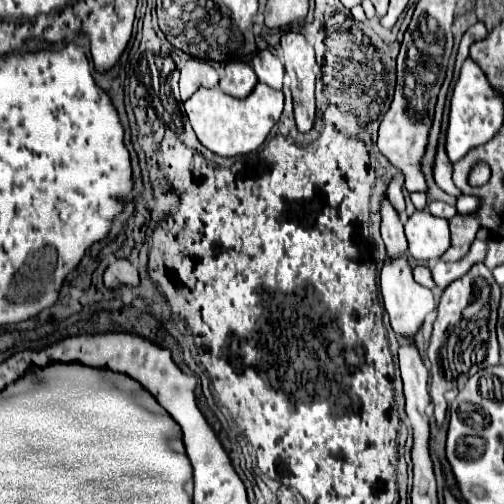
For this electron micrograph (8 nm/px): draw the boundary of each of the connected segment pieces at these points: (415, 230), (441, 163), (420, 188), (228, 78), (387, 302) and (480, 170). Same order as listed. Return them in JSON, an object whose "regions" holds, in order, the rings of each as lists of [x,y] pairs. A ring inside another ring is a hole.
{"regions":[[[[417,210],[409,216],[405,222],[405,236],[409,242],[409,254],[419,262],[439,260],[451,246],[449,222],[427,210]]],[[[437,146],[437,154],[435,154],[435,162],[433,162],[433,178],[435,178],[437,186],[441,190],[445,190],[447,194],[453,194],[453,196],[461,194],[451,180],[451,162],[447,160],[447,154],[441,146]]],[[[407,58],[399,60],[397,66],[397,84],[389,110],[385,112],[381,126],[379,126],[379,140],[377,146],[379,150],[385,154],[385,158],[399,170],[403,170],[405,174],[405,188],[408,192],[425,192],[427,184],[425,178],[419,170],[419,160],[425,152],[425,144],[427,144],[427,134],[429,134],[429,126],[431,126],[431,118],[425,114],[421,120],[417,120],[415,116],[409,114],[409,102],[405,92],[405,76],[407,76]]],[[[229,62],[225,66],[225,76],[219,82],[219,88],[233,98],[245,98],[257,84],[257,76],[247,62]]],[[[407,254],[399,256],[399,258],[385,258],[383,270],[381,270],[381,294],[383,294],[383,306],[391,318],[391,328],[395,330],[397,338],[399,336],[415,336],[419,326],[423,324],[425,316],[435,310],[435,298],[433,292],[419,286],[413,280],[413,272],[411,266],[407,262]]],[[[477,162],[469,172],[469,184],[471,186],[483,186],[491,178],[491,168],[485,162]]]]}

